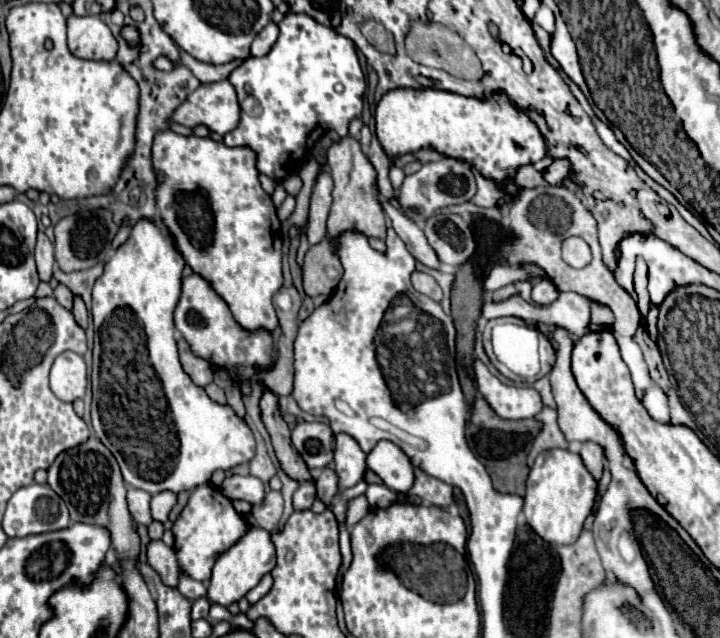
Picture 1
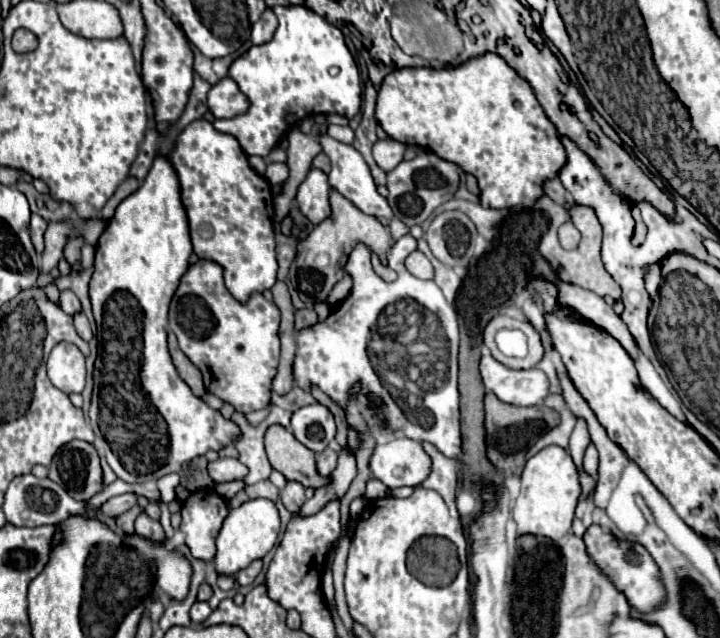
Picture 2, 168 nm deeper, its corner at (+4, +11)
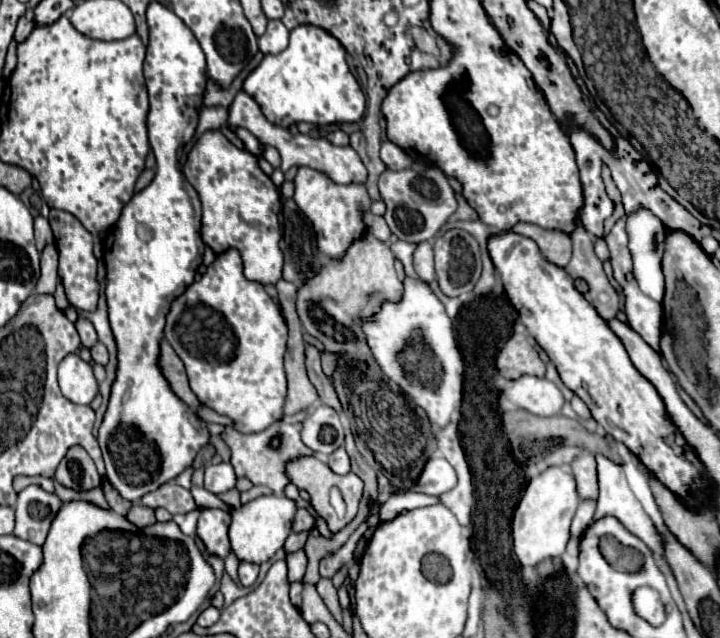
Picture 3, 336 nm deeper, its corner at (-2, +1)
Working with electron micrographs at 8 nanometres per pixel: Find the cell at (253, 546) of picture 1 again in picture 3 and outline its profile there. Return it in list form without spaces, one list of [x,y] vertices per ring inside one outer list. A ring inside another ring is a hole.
[[[263,495],[257,497],[239,509],[233,511],[233,523],[229,527],[229,541],[231,549],[241,561],[249,563],[263,563],[279,551],[291,533],[291,523],[297,513],[297,503],[285,495]]]

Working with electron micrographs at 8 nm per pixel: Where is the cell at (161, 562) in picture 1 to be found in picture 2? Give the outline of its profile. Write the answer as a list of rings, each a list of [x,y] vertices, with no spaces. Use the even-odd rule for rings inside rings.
[[[141,513],[135,521],[135,533],[143,539],[151,539],[155,545],[163,545],[163,539],[165,539],[165,533],[163,533],[163,527],[159,521],[147,517],[145,513]]]

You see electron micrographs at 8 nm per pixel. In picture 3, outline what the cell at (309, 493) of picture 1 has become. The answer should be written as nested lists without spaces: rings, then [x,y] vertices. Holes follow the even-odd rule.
[[[299,509],[299,511],[297,511],[295,523],[293,523],[293,531],[295,531],[295,533],[301,533],[301,531],[311,533],[311,531],[313,531],[313,517],[311,517],[305,509]]]

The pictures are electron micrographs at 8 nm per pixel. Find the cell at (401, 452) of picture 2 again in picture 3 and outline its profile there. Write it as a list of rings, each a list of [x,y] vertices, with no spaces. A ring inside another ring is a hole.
[[[431,457],[413,491],[425,493],[425,495],[443,495],[451,491],[455,485],[457,485],[457,473],[449,465],[449,461],[443,457]]]

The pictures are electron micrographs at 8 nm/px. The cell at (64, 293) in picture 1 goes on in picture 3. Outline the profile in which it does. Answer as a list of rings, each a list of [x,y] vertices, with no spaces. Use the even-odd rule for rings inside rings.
[[[79,317],[79,321],[75,323],[75,327],[77,327],[77,331],[79,331],[81,345],[83,345],[83,347],[87,347],[87,349],[91,349],[91,347],[97,343],[97,333],[95,333],[95,329],[93,329],[91,321],[87,321],[87,319]]]

